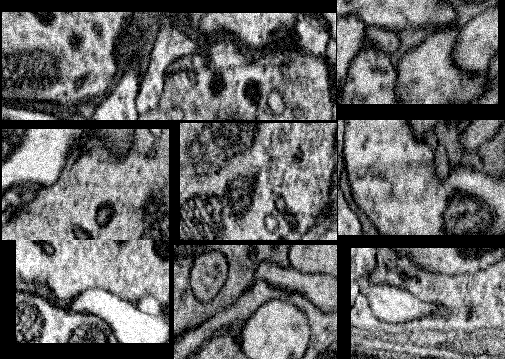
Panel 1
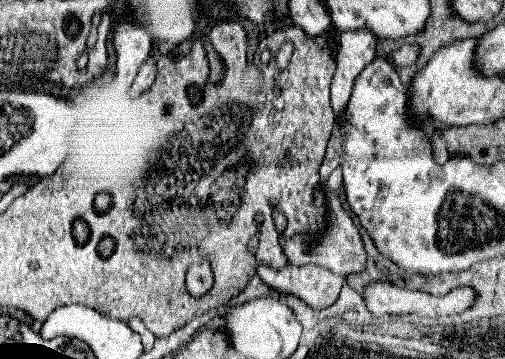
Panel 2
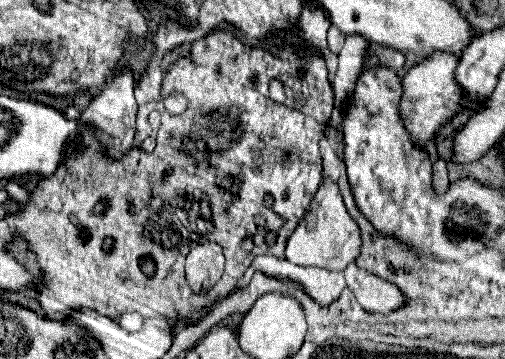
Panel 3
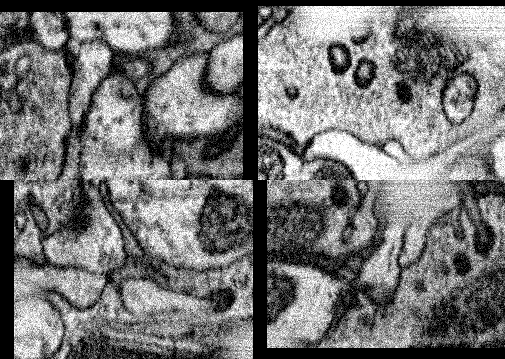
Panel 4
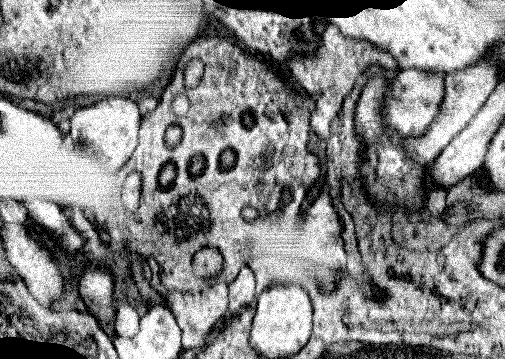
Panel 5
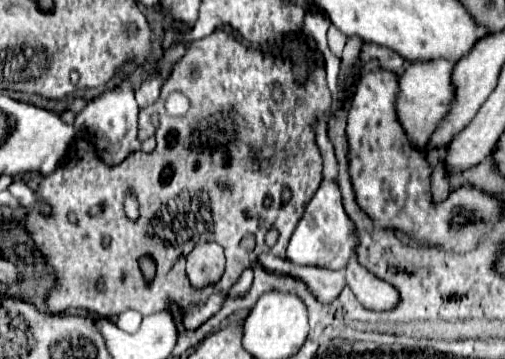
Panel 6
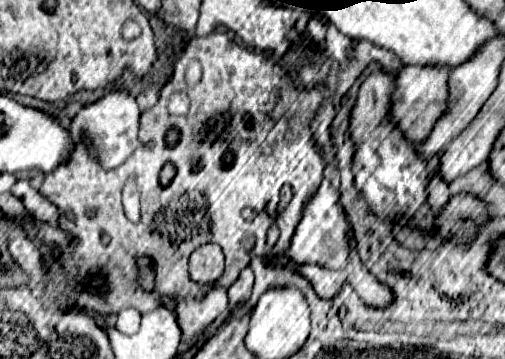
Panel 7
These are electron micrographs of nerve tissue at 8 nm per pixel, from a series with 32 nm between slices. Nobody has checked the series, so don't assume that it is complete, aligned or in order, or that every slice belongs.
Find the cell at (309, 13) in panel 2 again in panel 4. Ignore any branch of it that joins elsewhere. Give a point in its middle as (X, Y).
(49, 25)

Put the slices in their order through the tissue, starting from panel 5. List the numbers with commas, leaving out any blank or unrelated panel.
5, 7, 6, 3, 1, 4, 2

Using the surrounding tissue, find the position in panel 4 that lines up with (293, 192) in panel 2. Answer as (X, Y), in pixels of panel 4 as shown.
(54, 192)

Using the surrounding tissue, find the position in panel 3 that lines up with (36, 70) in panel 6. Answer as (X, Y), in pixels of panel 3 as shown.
(36, 70)

